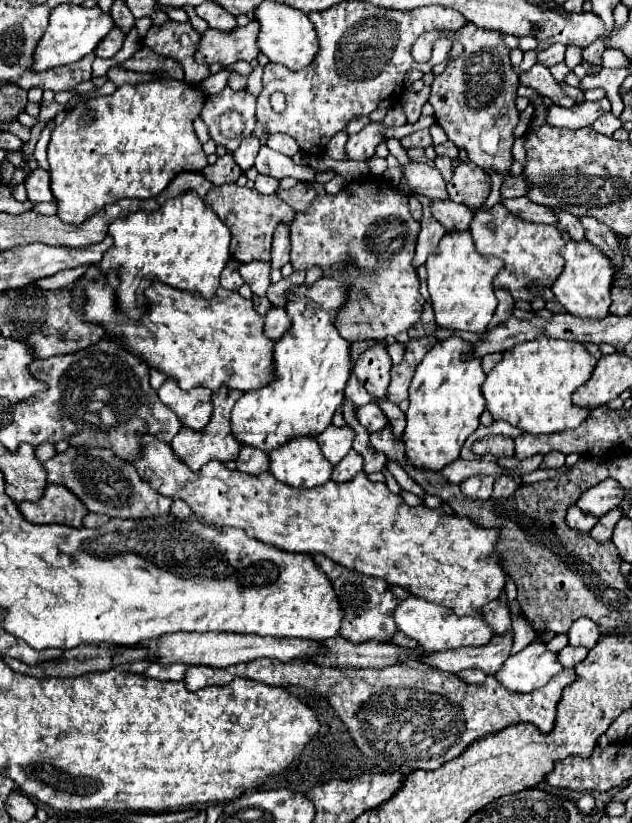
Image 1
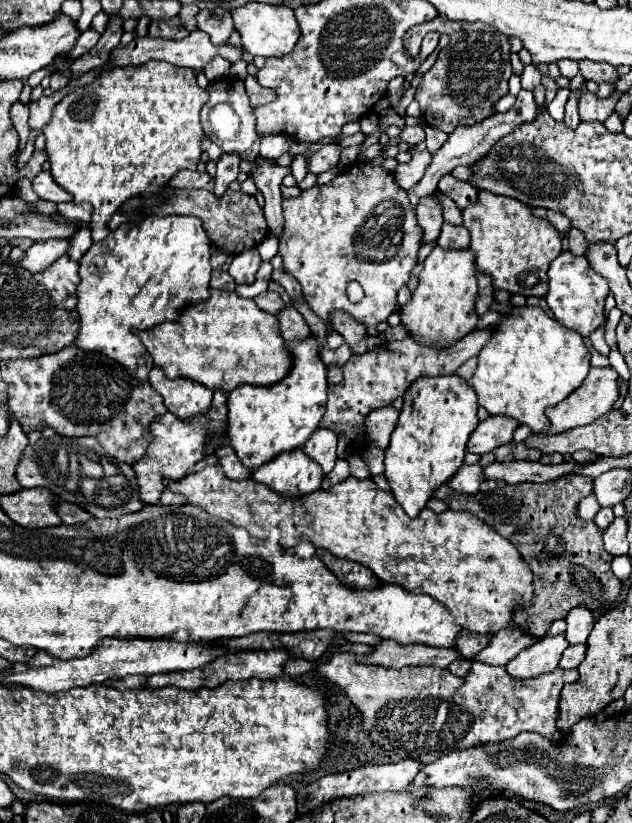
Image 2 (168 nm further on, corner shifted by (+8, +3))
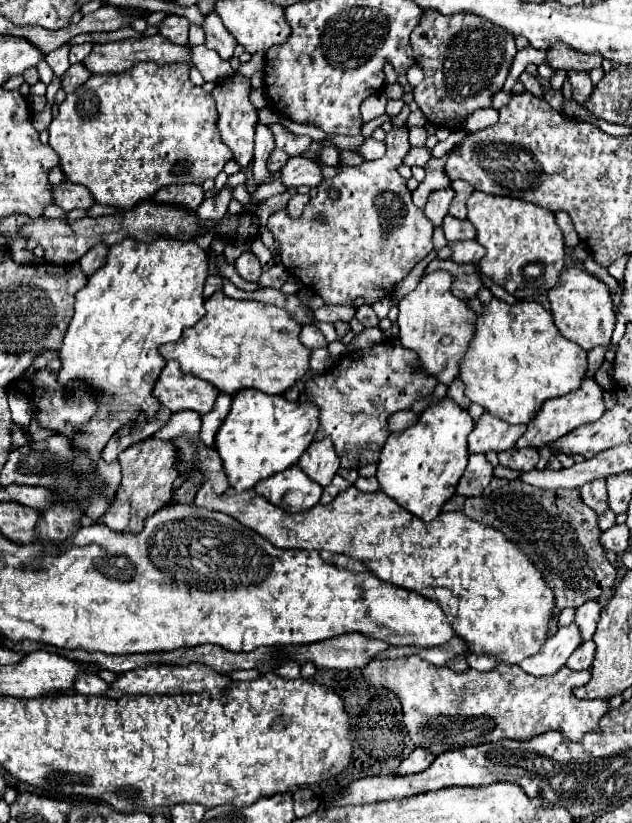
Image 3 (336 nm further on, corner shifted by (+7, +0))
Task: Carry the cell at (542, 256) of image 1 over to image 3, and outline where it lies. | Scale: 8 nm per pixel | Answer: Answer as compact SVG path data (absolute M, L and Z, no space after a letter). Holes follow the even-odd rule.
M474 191L468 199L468 221L476 227L476 241L486 247L484 259L480 259L480 271L496 285L504 287L516 299L528 299L550 291L556 285L560 269L564 267L564 237L554 221L554 213L534 203L526 203L514 197L494 197Z

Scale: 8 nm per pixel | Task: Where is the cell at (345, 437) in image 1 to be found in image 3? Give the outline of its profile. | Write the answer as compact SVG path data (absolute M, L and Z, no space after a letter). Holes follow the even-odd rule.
M324 437L320 441L312 441L308 445L308 449L302 453L302 457L298 461L298 467L304 473L308 473L308 477L312 477L322 487L326 487L340 467L338 455L332 447L332 439Z

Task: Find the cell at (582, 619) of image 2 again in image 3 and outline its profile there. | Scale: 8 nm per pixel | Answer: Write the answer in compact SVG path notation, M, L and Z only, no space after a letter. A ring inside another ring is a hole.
M588 601L588 603L584 603L582 607L576 609L574 623L580 627L582 641L592 639L596 625L598 625L598 619L600 619L600 611L602 611L602 605L598 601Z

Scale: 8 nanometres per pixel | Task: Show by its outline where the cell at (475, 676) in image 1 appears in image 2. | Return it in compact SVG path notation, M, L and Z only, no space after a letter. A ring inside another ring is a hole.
M455 660L449 664L449 672L455 676L465 676L471 670L471 664L473 660Z

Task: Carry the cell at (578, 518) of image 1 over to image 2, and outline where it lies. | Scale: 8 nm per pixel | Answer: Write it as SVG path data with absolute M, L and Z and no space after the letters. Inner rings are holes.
M589 494L587 498L583 498L581 500L581 504L579 504L579 516L583 518L583 520L593 520L595 518L595 514L599 512L599 502L597 502L597 498L593 496L593 494Z

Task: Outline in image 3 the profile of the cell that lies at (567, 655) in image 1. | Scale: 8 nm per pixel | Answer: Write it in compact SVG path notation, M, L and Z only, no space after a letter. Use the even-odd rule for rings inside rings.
M586 641L568 657L566 667L570 667L572 671L584 671L592 667L592 661L594 661L594 641Z

